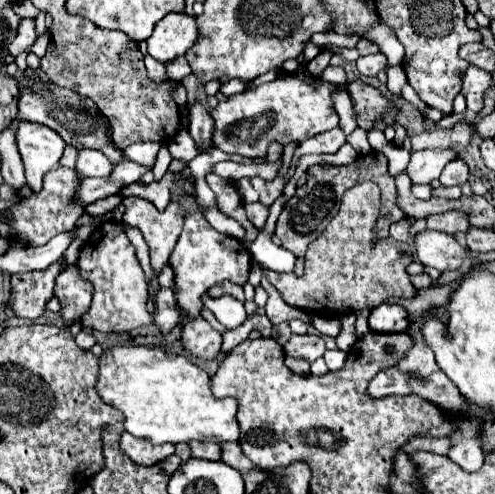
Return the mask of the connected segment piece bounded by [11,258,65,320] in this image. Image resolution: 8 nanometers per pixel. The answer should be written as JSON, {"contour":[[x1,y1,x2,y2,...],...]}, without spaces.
{"contour":[[61,258,55,264,51,264,51,268,21,272,11,276,11,288,15,292,15,298,11,304,19,318,35,320,45,312,47,302,55,296,53,294,55,278,63,272,63,268,65,268,65,262]]}

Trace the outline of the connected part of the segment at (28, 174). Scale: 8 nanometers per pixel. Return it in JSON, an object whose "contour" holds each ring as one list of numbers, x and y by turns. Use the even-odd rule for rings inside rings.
{"contour":[[19,122,17,146,25,164,25,178,33,192,41,190,43,176,59,166,65,142,47,126,35,122]]}

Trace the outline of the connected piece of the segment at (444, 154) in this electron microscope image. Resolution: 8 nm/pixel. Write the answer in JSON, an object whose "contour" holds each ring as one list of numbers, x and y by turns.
{"contour":[[453,148,421,150,411,154,407,174,413,184,431,184,435,178,441,176,443,168,455,158,457,158,457,152]]}

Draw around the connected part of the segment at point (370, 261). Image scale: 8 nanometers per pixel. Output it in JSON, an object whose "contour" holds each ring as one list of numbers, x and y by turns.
{"contour":[[373,182,357,184,345,192,341,208,325,232,309,244,305,274,295,280,293,274,265,270,267,280,277,288,289,306,337,318,363,308,373,310,389,298,415,298,417,290,411,284,411,276,407,274,407,266,413,262,411,248,407,242,397,242,391,236,377,238,377,216,379,188]]}

